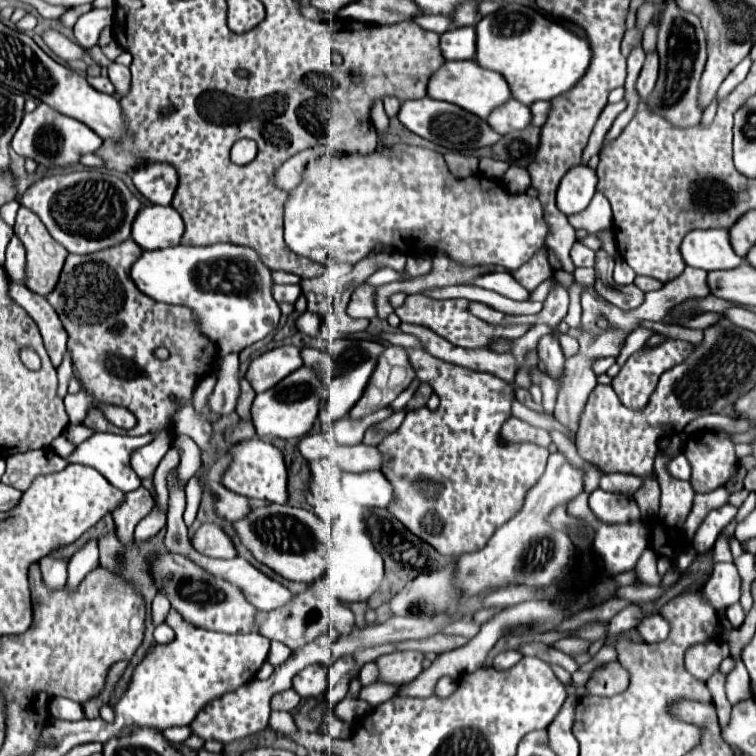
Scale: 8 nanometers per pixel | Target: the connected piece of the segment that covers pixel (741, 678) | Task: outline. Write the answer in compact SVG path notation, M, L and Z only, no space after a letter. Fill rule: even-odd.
M733 657L735 659L735 669L727 675L725 679L725 693L727 693L727 699L731 705L751 697L751 691L749 691L749 675L747 675L747 669L745 665L741 663L741 659Z

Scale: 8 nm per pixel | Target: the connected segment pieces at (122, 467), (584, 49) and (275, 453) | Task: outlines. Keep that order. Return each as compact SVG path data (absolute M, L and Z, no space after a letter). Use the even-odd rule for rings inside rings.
M95 433L91 435L87 441L83 441L69 457L69 463L83 463L89 467L95 467L101 475L107 477L107 481L111 485L115 485L117 489L121 489L123 493L127 491L135 491L141 487L141 479L137 477L137 473L131 467L131 455L137 447L151 443L153 435L145 435L145 437L121 437L121 435L113 435L113 433Z
M507 3L499 11L485 15L475 29L477 29L477 61L481 63L481 67L505 75L505 79L509 79L509 87L513 87L513 97L525 105L533 105L535 101L541 99L551 101L573 89L577 81L585 75L593 59L593 49L587 39L575 35L573 31L569 31L555 19L549 19L535 7Z
M249 439L245 443L237 443L233 449L233 463L227 467L223 473L223 485L229 487L231 491L251 497L251 499L263 499L271 503L281 503L285 505L289 501L287 493L287 465L283 459L283 453L261 439ZM237 455L237 457L235 457Z

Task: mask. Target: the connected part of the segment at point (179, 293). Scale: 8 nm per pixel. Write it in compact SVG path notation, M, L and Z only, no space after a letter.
M217 243L209 247L191 247L191 245L177 245L169 249L157 249L157 251L143 251L143 255L137 259L137 263L131 269L131 277L141 293L147 297L161 301L161 303L173 303L173 305L185 305L193 309L201 321L201 329L207 331L207 335L217 343L219 353L239 353L245 347L261 341L267 337L279 323L281 309L277 301L273 299L273 271L261 261L259 253L247 245L235 245L235 243Z

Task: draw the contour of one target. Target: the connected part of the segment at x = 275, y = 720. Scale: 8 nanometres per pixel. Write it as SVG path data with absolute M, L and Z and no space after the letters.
M271 711L269 725L271 725L275 731L285 733L285 735L301 733L301 729L299 729L299 727L295 725L295 721L293 721L293 715L287 713L287 711Z

